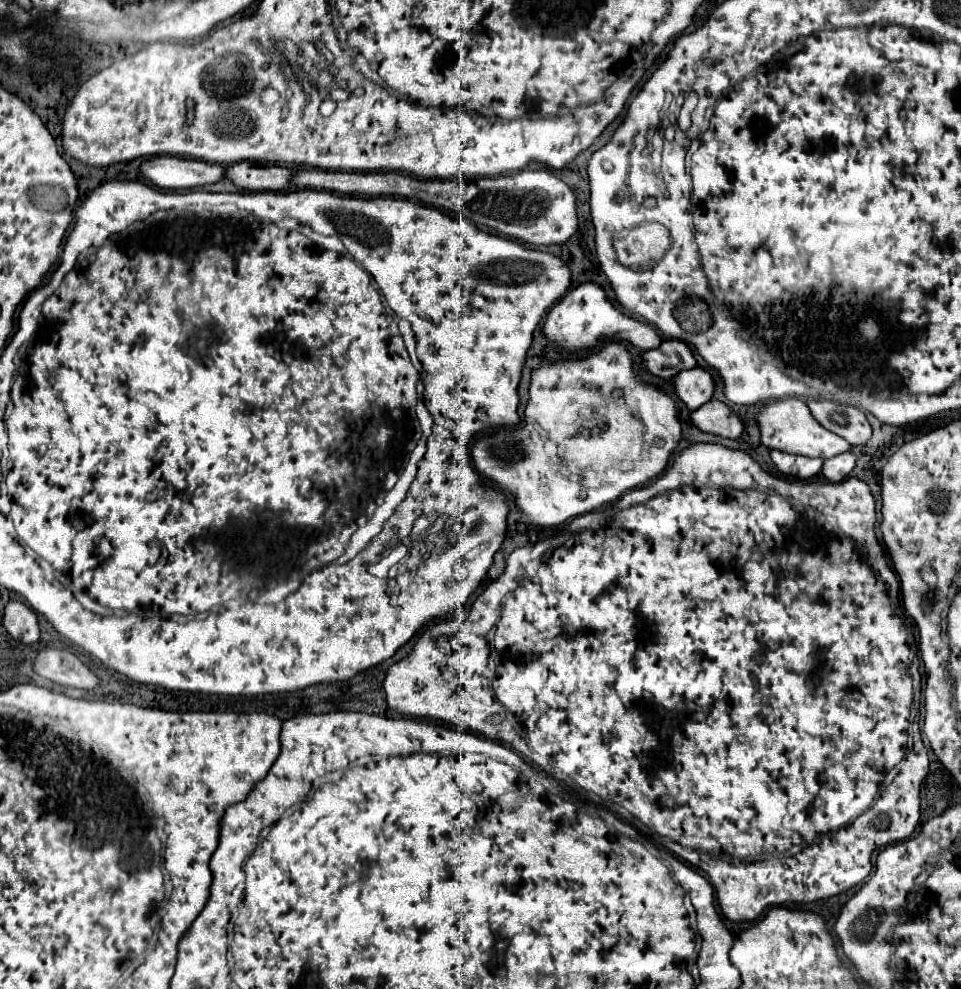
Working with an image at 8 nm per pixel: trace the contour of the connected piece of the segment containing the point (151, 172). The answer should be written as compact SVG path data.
M155 157L141 165L141 171L161 189L191 189L223 179L223 165L187 157Z

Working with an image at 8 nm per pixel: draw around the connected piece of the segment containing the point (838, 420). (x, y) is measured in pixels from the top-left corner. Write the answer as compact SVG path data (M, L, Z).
M809 401L807 405L825 429L847 439L851 445L865 445L873 435L867 413L857 407L835 401Z

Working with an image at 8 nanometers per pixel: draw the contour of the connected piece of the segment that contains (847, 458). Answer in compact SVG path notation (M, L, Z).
M851 451L849 453L841 453L837 457L831 457L823 463L823 475L833 481L833 483L839 483L843 481L857 465L857 455L853 455Z

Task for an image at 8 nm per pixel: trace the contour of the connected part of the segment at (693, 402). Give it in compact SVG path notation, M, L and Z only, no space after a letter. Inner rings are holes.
M701 367L687 369L675 377L675 393L691 411L707 403L713 397L713 391L715 391L715 381L711 373Z

